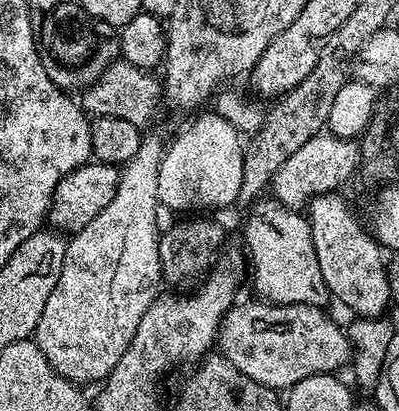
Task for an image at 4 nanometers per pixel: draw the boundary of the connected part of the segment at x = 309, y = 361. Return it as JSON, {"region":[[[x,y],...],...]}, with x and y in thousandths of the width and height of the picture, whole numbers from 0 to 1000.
{"region":[[[639,730],[642,735],[622,735],[614,745],[604,740],[584,742],[581,752],[561,764],[561,776],[551,781],[551,810],[546,815],[546,852],[559,861],[566,876],[576,876],[576,886],[586,886],[586,895],[596,895],[596,905],[607,905],[617,915],[627,915],[627,925],[637,925],[647,934],[672,939],[679,949],[712,954],[729,944],[737,934],[747,934],[757,925],[767,925],[767,915],[797,915],[799,910],[842,910],[850,891],[870,893],[882,866],[882,839],[872,835],[870,810],[832,774],[812,766],[815,757],[797,745],[769,745],[754,735],[714,732],[704,740],[692,730]]]}

